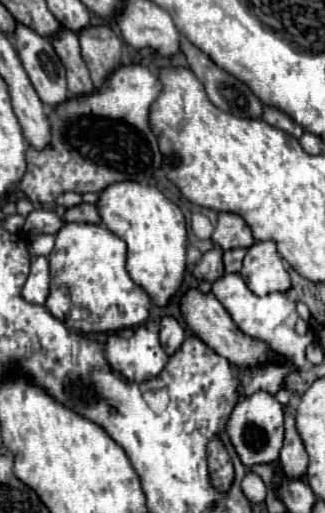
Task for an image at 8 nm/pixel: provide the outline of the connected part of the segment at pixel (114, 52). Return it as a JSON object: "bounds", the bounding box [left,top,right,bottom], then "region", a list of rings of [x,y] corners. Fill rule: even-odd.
{"bounds":[79,26,121,88],"region":[[[83,26],[79,32],[81,56],[91,72],[93,84],[99,88],[107,74],[121,64],[121,40],[109,26]]]}

